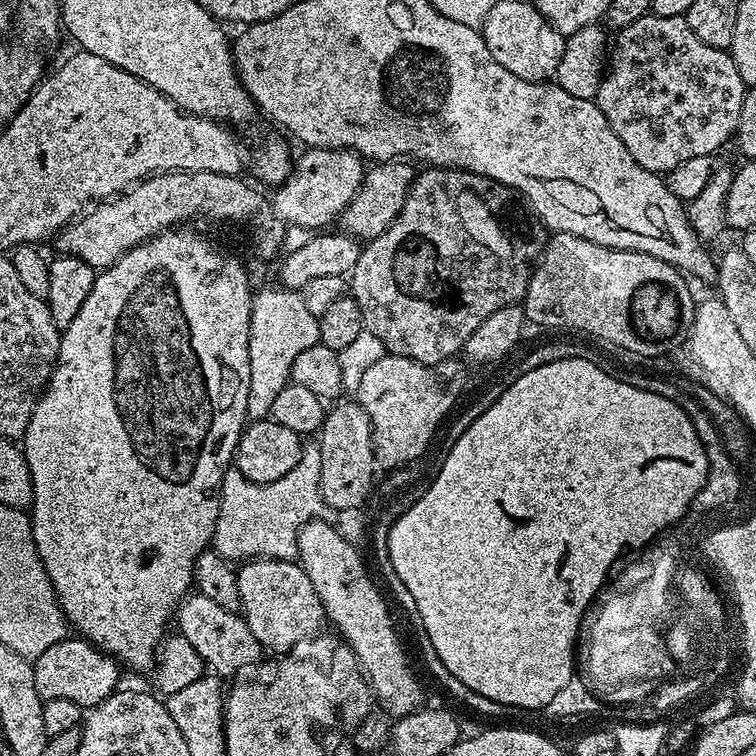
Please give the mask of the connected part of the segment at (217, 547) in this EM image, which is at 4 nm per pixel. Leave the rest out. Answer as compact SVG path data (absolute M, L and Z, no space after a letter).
M305 451L304 457L278 482L255 484L234 466L224 474L220 487L220 513L211 547L229 562L265 560L295 561L300 530L311 520L323 517L326 505L320 492L322 458L315 451Z

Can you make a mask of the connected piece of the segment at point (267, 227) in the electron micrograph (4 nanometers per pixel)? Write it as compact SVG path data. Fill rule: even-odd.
M158 172L132 185L111 202L97 203L60 229L54 237L55 251L61 256L82 258L82 262L91 268L103 270L114 266L114 262L130 249L152 237L187 225L195 216L209 216L212 220L225 220L228 224L241 224L248 228L253 250L262 259L268 260L282 252L286 225L273 212L269 197L264 197L259 192L261 189L256 188L251 188L240 176L209 172Z

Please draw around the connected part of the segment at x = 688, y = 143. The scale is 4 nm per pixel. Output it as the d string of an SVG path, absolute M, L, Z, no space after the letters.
M647 14L619 29L615 36L616 49L611 49L610 63L595 102L638 166L657 174L667 174L674 170L674 166L690 162L690 158L716 154L727 140L729 143L735 137L746 86L734 66L731 52L706 46L706 42L690 30L683 16Z

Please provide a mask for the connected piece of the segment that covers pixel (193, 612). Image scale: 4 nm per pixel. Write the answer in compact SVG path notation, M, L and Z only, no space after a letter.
M189 594L185 596L184 601L180 603L180 607L176 610L174 624L178 627L179 635L186 638L186 642L190 642L190 646L194 646L194 650L198 650L198 654L202 658L205 669L209 673L215 674L221 678L227 676L236 676L239 672L244 672L247 668L252 668L260 660L262 649L258 638L254 638L254 634L250 634L250 626L244 621L240 612L231 612L230 610L222 610L222 606L217 606L210 598L199 594Z

